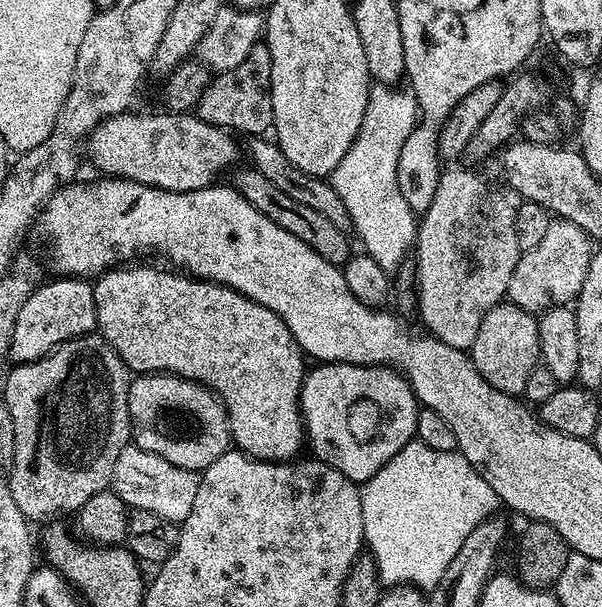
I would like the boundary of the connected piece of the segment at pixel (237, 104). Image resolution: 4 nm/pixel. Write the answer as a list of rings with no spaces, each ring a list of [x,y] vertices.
[[[259,42],[231,72],[217,73],[198,100],[196,115],[217,128],[238,132],[262,134],[274,122],[270,97],[270,52],[265,43]]]

